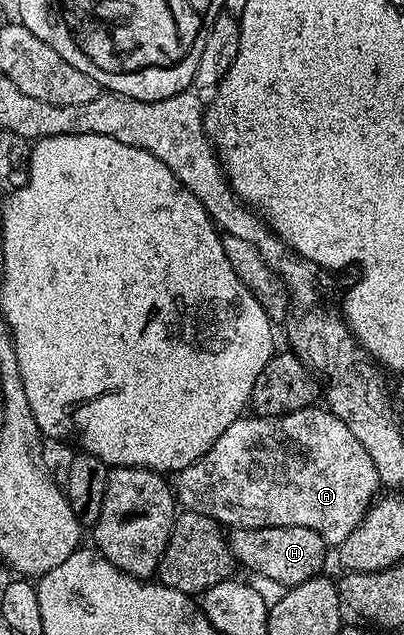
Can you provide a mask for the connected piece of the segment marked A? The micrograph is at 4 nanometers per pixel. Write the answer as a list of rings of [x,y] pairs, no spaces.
[[[324,406],[303,408],[297,412],[288,412],[284,416],[241,415],[239,420],[226,426],[226,430],[222,430],[222,438],[218,438],[218,442],[214,442],[214,446],[210,446],[210,450],[206,450],[206,454],[202,454],[202,458],[198,458],[198,462],[183,468],[174,480],[174,495],[181,509],[206,514],[217,520],[221,526],[227,526],[229,529],[302,526],[320,533],[320,537],[328,546],[340,545],[350,535],[350,530],[354,530],[354,526],[358,526],[358,522],[362,522],[362,518],[372,507],[381,488],[378,470],[374,468],[374,462],[370,462],[370,454],[366,454],[366,446],[362,446],[362,442],[358,442],[358,438],[354,438],[354,434],[350,434],[350,426],[346,426],[346,422],[342,422]]]

